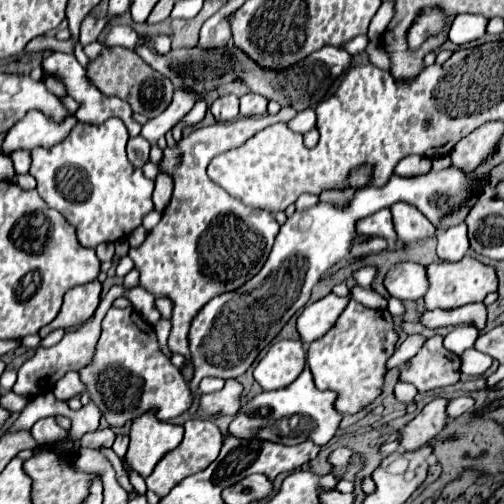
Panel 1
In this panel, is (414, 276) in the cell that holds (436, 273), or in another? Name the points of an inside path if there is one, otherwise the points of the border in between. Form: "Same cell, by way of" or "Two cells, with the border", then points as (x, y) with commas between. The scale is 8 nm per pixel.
Two cells, with the border (422, 298), (424, 296), (424, 293), (427, 292), (428, 288), (427, 275), (424, 271), (424, 265)

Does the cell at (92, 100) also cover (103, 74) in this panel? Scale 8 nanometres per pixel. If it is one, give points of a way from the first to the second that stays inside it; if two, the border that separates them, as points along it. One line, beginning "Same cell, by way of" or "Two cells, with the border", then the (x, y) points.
Two cells, with the border (85, 68), (89, 82), (100, 93), (103, 93), (105, 96), (126, 100), (134, 113)

